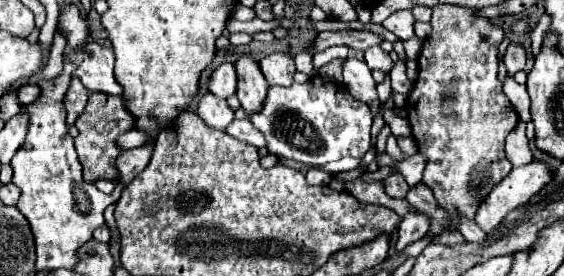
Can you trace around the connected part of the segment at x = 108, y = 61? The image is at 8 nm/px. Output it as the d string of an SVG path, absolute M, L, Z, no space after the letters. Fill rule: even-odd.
M86 43L86 47L68 55L76 65L72 77L78 77L88 91L108 95L124 93L124 87L114 77L115 54L112 48L100 43Z

